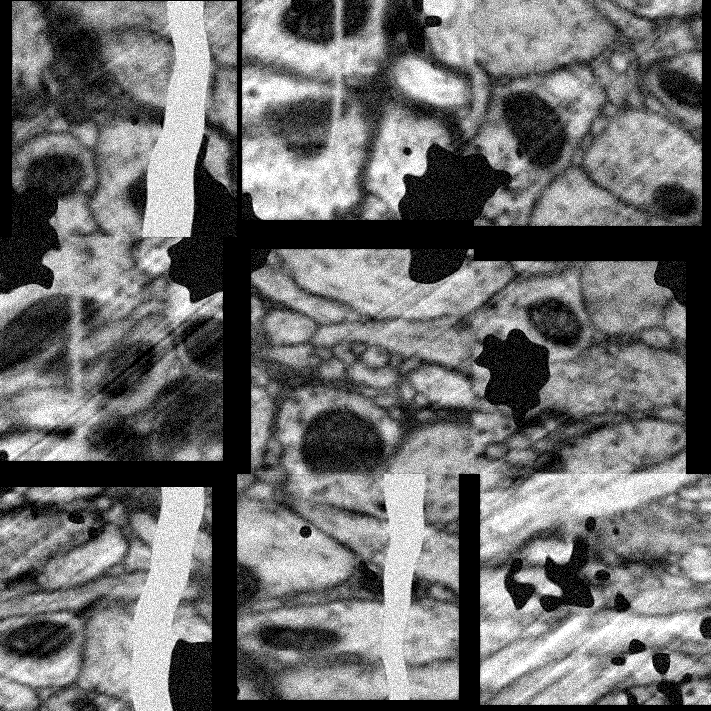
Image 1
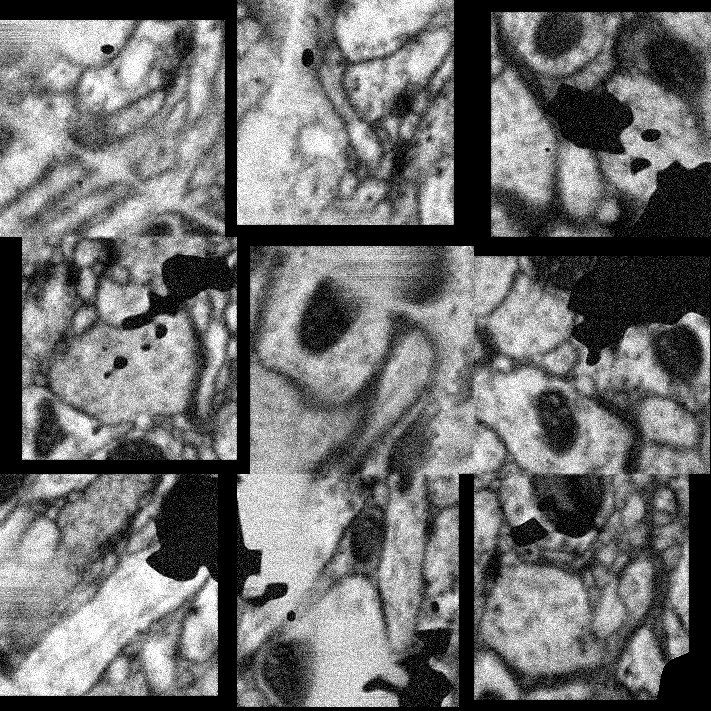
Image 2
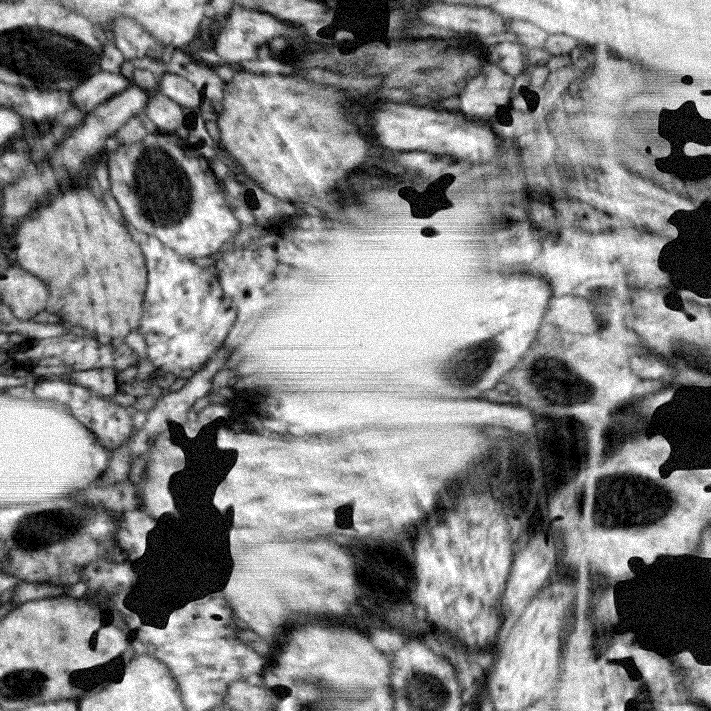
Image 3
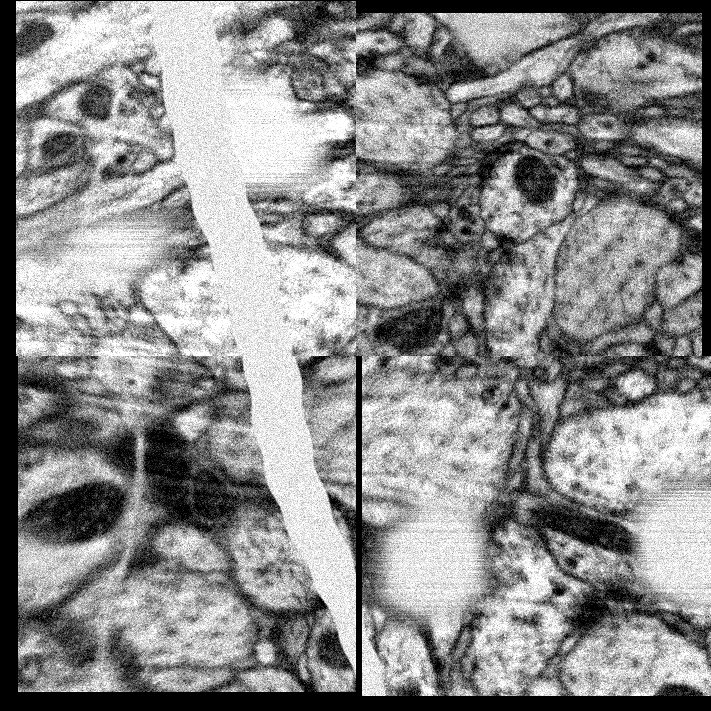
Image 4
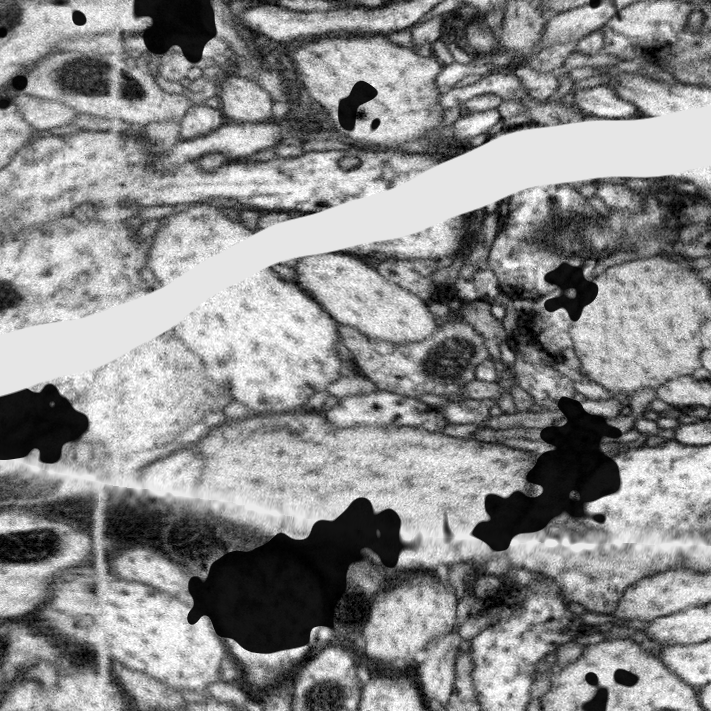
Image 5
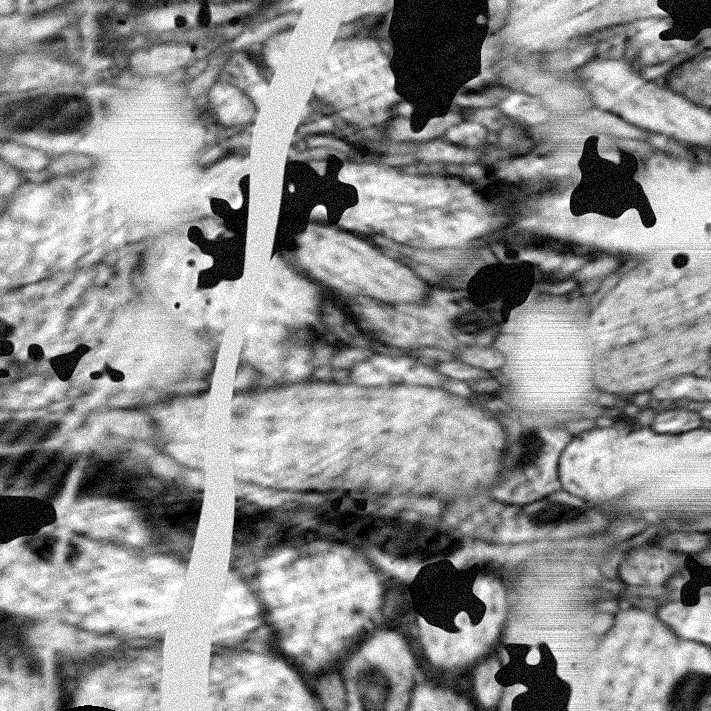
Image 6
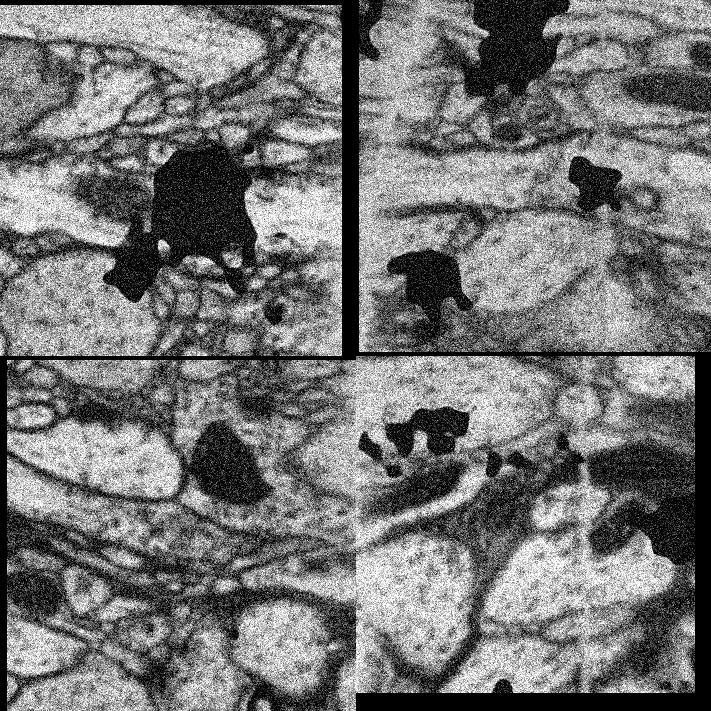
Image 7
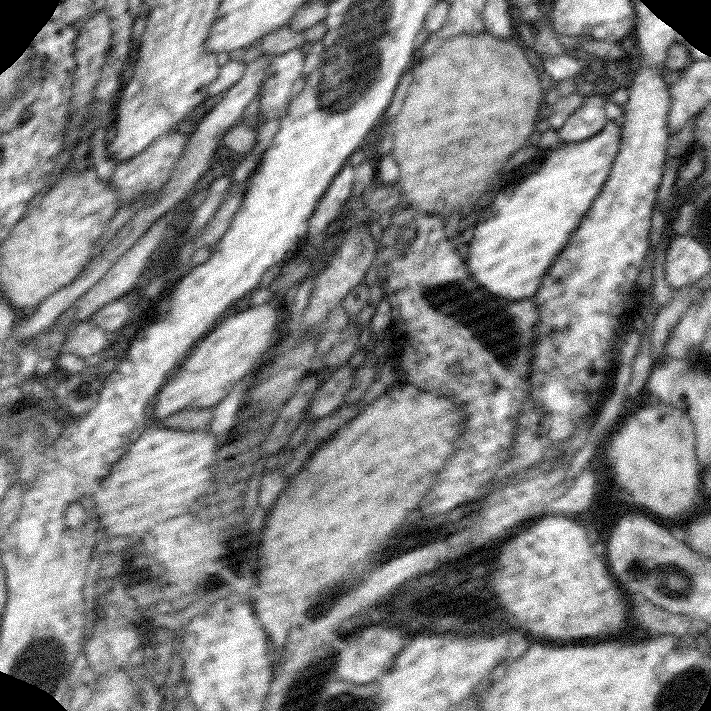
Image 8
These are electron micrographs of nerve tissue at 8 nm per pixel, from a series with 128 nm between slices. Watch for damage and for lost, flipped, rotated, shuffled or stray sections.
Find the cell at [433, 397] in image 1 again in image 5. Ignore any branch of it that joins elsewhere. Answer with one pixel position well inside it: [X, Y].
[540, 86]

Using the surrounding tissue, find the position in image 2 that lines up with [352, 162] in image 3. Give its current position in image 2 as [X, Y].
[514, 672]

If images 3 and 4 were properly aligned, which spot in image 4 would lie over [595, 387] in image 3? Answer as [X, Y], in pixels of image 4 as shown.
[135, 385]

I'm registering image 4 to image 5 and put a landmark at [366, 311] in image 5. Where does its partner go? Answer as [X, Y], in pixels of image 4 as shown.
[357, 277]

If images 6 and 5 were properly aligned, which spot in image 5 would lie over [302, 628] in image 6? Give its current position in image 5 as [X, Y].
[257, 664]

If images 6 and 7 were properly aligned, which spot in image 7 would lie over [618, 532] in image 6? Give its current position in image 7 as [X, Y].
[95, 546]

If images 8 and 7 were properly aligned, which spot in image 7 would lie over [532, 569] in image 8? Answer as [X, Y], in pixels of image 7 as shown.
[422, 585]

